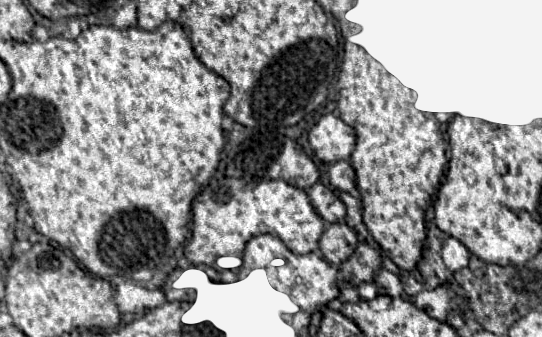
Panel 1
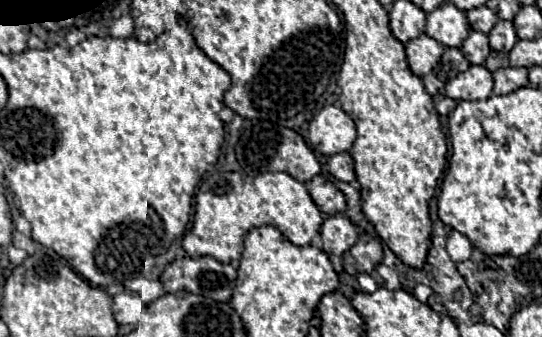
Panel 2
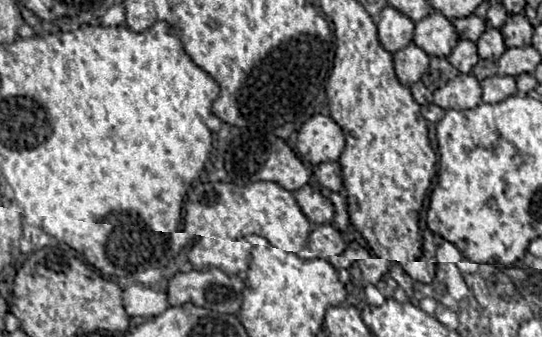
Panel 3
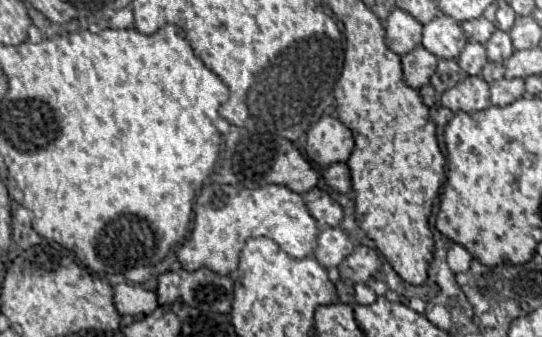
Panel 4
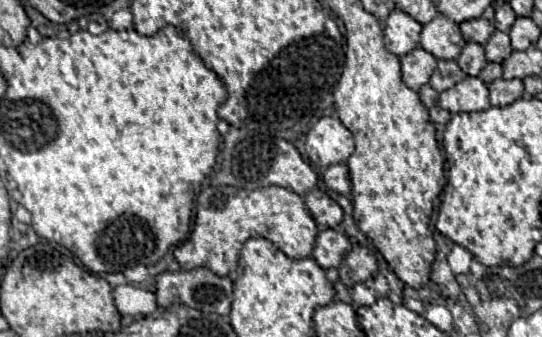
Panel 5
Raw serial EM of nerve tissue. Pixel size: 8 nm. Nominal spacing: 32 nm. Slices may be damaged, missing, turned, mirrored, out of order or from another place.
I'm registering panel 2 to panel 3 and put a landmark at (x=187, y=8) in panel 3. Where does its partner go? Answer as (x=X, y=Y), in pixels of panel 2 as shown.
(x=198, y=0)

